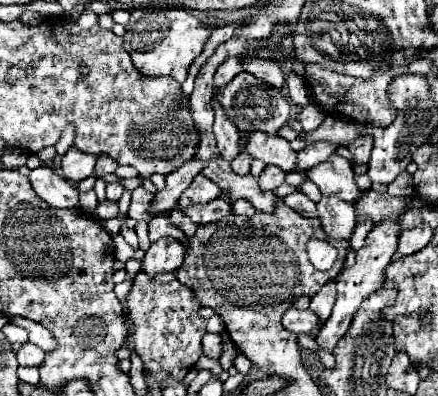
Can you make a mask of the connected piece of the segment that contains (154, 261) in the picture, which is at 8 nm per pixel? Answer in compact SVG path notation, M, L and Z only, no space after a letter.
M166 236L166 238L152 242L152 246L148 248L148 252L142 260L142 268L150 276L160 274L160 272L170 272L170 270L176 270L182 266L184 254L186 254L184 244L176 238Z

